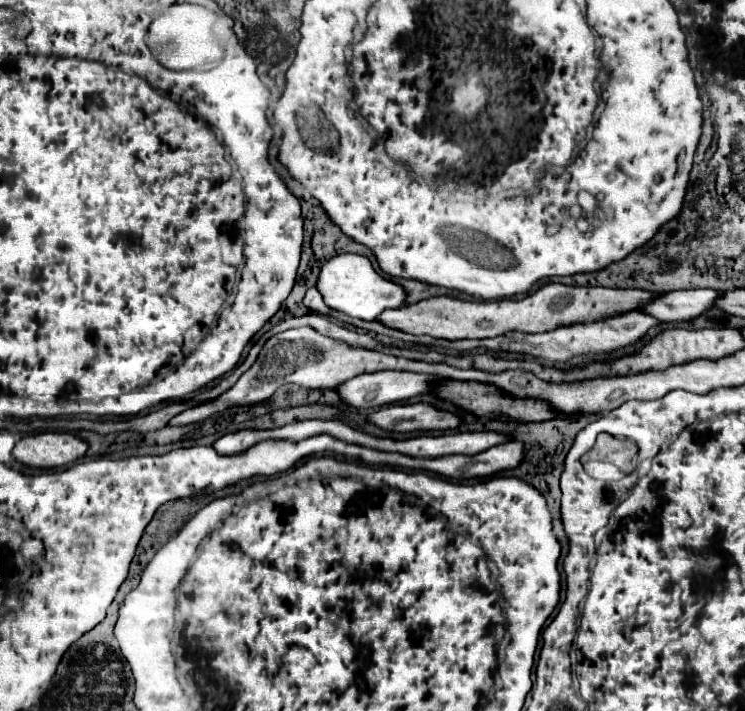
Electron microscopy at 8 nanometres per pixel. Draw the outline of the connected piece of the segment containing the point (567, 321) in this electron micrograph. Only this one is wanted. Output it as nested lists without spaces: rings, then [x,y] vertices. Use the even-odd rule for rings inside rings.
[[[549,283],[539,291],[513,301],[463,301],[455,297],[431,297],[413,305],[403,305],[401,309],[385,309],[377,321],[385,327],[411,333],[411,335],[431,335],[435,339],[481,339],[497,337],[509,331],[521,333],[545,333],[559,329],[561,325],[577,325],[585,321],[603,321],[603,317],[617,317],[617,313],[629,313],[643,309],[653,301],[657,293],[643,289],[607,289],[607,287],[567,287],[559,283]]]

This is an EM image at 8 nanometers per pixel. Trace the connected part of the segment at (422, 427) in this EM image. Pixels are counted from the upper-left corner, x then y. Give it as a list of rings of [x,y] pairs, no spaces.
[[[429,403],[413,405],[389,405],[381,407],[367,415],[367,421],[393,433],[411,433],[411,431],[445,431],[457,429],[461,419],[449,411],[439,411]]]

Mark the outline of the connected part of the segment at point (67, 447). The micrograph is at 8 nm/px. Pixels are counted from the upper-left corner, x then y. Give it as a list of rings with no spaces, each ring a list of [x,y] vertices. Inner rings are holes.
[[[45,431],[23,435],[13,447],[13,457],[31,469],[57,469],[81,459],[85,451],[87,443],[79,437],[63,431]]]

